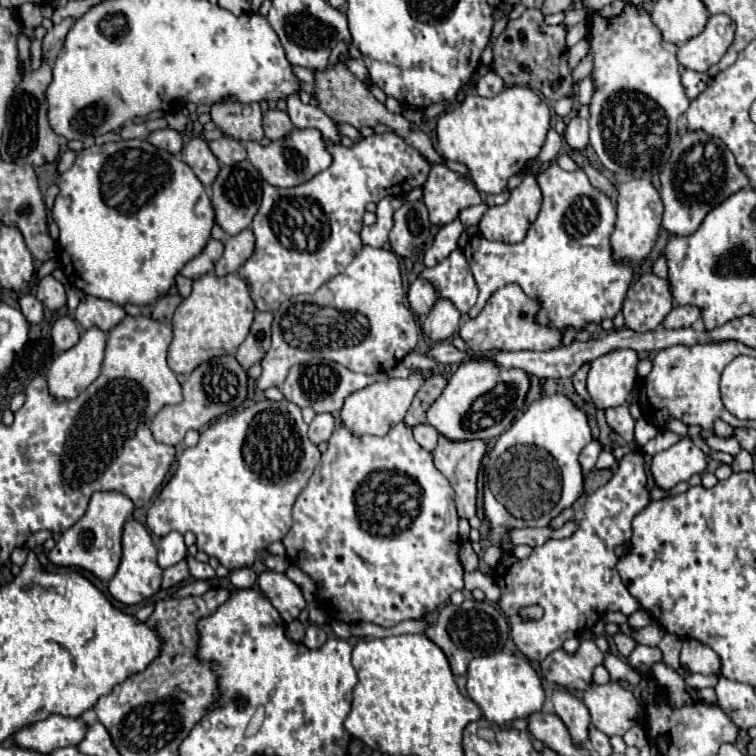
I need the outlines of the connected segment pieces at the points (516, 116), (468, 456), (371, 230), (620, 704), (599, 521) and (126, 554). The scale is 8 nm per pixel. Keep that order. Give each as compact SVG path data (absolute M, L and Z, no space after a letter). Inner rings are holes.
M505 87L495 97L479 97L469 93L463 103L437 121L437 151L449 159L469 167L479 193L497 195L507 187L509 177L519 173L525 161L539 155L549 131L549 107L529 87Z
M439 435L437 447L433 451L433 459L435 459L435 467L447 477L447 481L451 483L455 491L459 517L471 519L477 513L477 475L479 475L479 467L481 467L481 459L485 451L487 451L487 443L483 439L469 439L469 441L453 443L451 439L445 439L443 435Z
M385 197L377 203L377 221L361 229L361 241L371 247L383 247L393 227L393 211L403 205L401 197Z
M609 681L605 685L591 683L591 687L583 693L583 703L587 705L587 709L591 713L591 723L599 731L603 731L605 735L623 735L643 715L643 707L635 699L635 695L631 691L627 691L625 687L621 687L619 683L615 683L615 681Z
M639 451L621 457L607 485L595 493L583 493L573 507L559 517L577 517L577 531L569 539L549 539L533 549L527 559L505 557L495 567L495 583L501 589L499 607L511 619L511 633L517 649L531 661L543 661L555 649L561 649L569 635L589 631L607 611L633 615L641 605L627 591L617 573L615 547L631 539L631 521L649 505L645 459ZM541 605L545 615L535 623L523 623L517 615L521 607Z
M129 519L123 529L123 557L117 573L109 581L109 593L125 605L145 603L159 591L161 575L163 575L163 569L157 565L157 549L153 545L151 535L139 521Z

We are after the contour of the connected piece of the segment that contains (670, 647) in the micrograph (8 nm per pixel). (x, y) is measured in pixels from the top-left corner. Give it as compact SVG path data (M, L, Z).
M665 633L665 637L661 639L659 649L663 651L663 661L665 661L667 667L673 667L673 669L681 667L681 663L679 663L681 643L683 643L683 639L677 637L677 635L673 635L673 633Z

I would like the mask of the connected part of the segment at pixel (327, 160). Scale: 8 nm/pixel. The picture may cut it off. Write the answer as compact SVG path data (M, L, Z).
M293 129L291 135L283 141L269 143L267 147L261 147L259 143L245 143L245 149L249 153L249 161L259 169L261 177L273 185L273 187L297 187L309 179L313 179L317 173L325 171L331 165L331 155L325 149L325 141L317 129Z

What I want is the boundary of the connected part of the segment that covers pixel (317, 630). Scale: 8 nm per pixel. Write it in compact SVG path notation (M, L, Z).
M309 625L307 635L305 635L305 639L303 639L305 647L309 647L309 649L319 649L325 641L327 641L325 631L323 631L321 627L317 627L317 625Z

